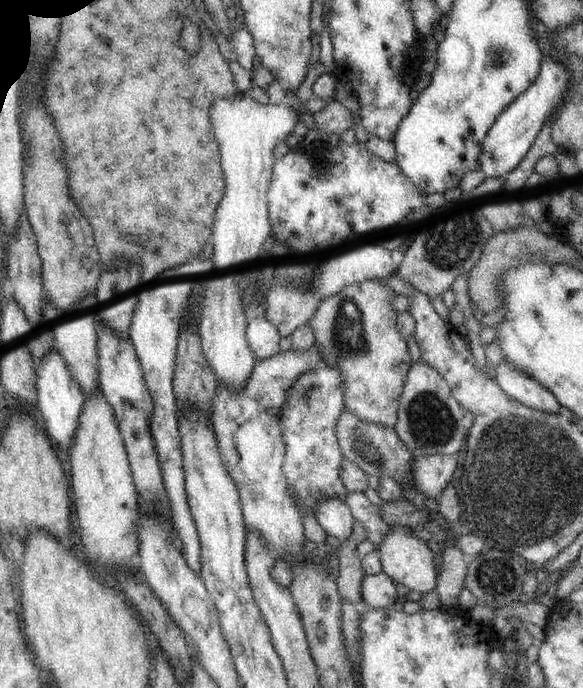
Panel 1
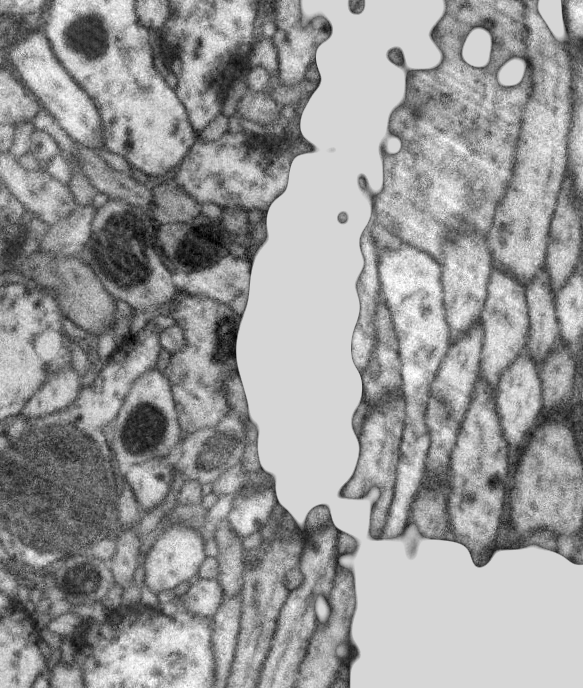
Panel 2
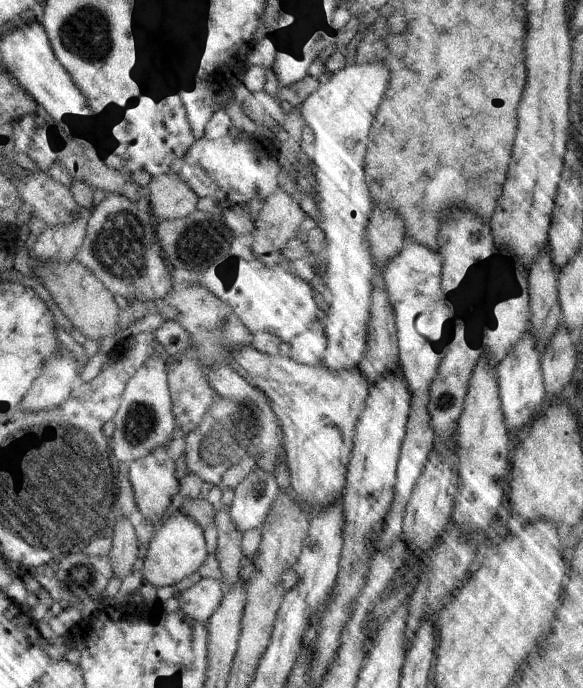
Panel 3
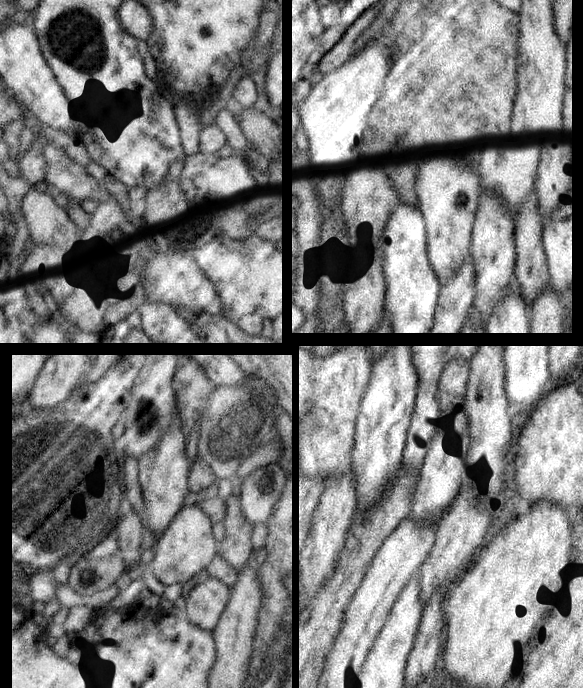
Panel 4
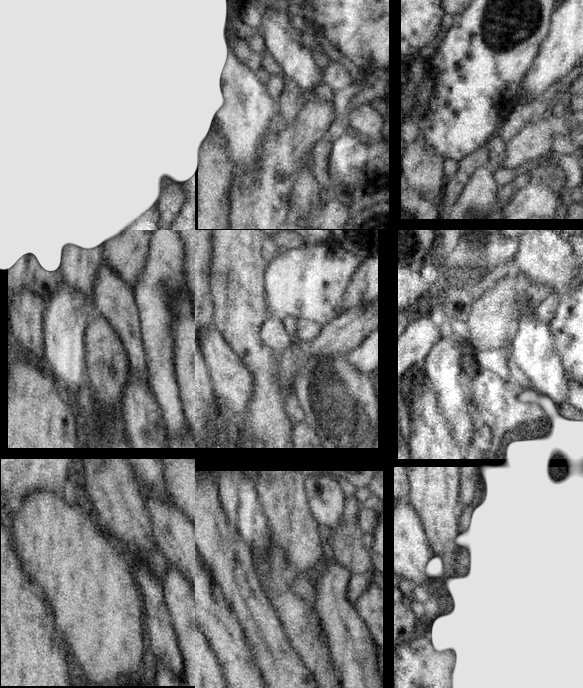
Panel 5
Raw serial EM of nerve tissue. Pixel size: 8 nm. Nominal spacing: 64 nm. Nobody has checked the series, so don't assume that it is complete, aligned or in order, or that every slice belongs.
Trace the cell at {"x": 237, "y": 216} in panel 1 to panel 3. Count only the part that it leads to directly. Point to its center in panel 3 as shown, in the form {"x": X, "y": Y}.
{"x": 338, "y": 115}

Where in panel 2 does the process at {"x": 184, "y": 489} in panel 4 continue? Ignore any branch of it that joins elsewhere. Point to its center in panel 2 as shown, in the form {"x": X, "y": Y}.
{"x": 150, "y": 481}

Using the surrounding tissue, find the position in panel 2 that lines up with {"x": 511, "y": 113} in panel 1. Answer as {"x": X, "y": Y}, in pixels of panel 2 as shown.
{"x": 77, "y": 93}

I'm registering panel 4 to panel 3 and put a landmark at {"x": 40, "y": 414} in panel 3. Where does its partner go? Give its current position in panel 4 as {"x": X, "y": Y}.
{"x": 50, "y": 417}

